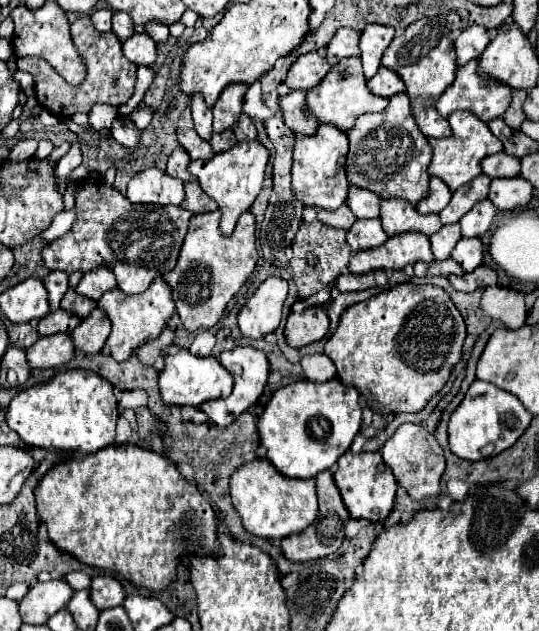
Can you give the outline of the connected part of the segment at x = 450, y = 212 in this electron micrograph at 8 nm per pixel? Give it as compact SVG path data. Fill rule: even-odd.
M479 174L469 184L461 186L453 194L451 202L447 204L447 208L439 214L441 222L443 224L457 224L469 212L469 208L473 208L477 202L481 202L481 200L487 198L487 194L489 194L489 182L491 180L485 174Z

